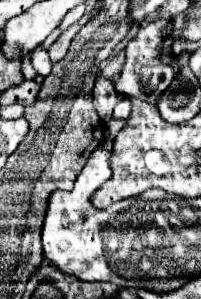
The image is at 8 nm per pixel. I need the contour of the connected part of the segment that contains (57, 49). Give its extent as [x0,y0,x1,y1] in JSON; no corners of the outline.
[49,21,83,63]

